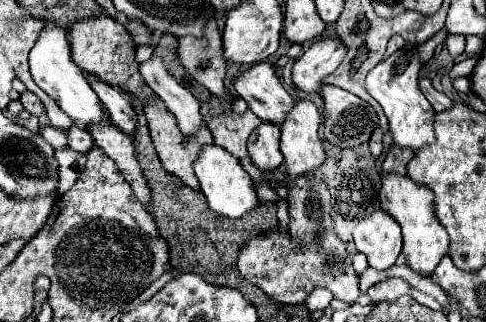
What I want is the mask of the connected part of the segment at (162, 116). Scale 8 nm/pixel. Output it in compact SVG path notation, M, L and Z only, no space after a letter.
M158 97L146 101L144 113L146 113L146 119L148 119L150 137L152 137L152 141L154 141L156 153L158 153L158 157L160 157L160 161L162 161L162 167L164 167L166 171L170 171L172 175L176 175L178 179L182 179L188 187L198 189L198 181L196 181L196 177L194 177L192 163L196 161L198 151L200 151L200 147L202 147L204 143L214 143L210 129L202 123L202 125L200 125L200 131L198 131L196 135L182 135L182 131L180 131L178 125L176 125L176 119L172 117L172 113L168 113L168 109L164 107L164 103L162 103Z

